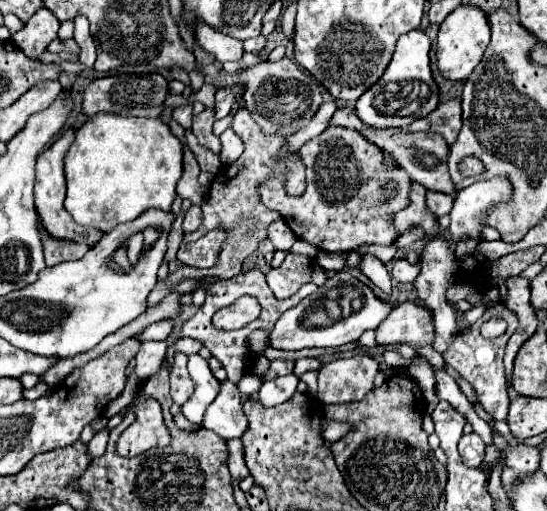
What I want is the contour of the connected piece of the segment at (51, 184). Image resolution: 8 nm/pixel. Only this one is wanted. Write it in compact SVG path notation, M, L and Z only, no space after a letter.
M73 129L65 131L47 151L43 151L39 157L37 157L37 179L35 179L35 207L37 207L37 213L39 213L39 219L45 227L45 231L49 231L51 237L55 239L61 239L61 241L73 241L73 243L87 243L89 247L93 247L101 237L103 237L103 231L95 229L95 227L83 227L83 225L77 225L73 221L73 217L65 211L63 207L63 199L65 199L65 173L63 173L63 157L69 149L69 145L73 143Z

